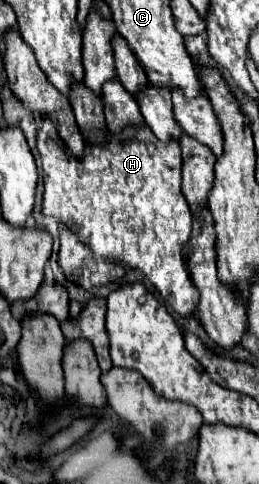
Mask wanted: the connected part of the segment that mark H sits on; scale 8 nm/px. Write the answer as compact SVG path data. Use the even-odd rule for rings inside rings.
M48 117L40 119L38 151L42 155L44 169L42 213L46 217L54 217L60 225L70 229L76 237L82 239L82 243L88 249L92 249L94 255L102 257L104 261L114 261L122 267L142 271L146 279L158 289L168 307L172 307L182 317L190 317L198 309L200 293L194 287L186 259L180 253L182 245L188 243L192 235L192 213L186 205L186 199L182 197L180 145L162 145L162 141L158 141L148 127L138 131L130 129L130 133L122 133L122 137L114 137L112 133L108 135L108 145L88 145L84 159L78 161L62 145L62 139L58 137L54 123Z

